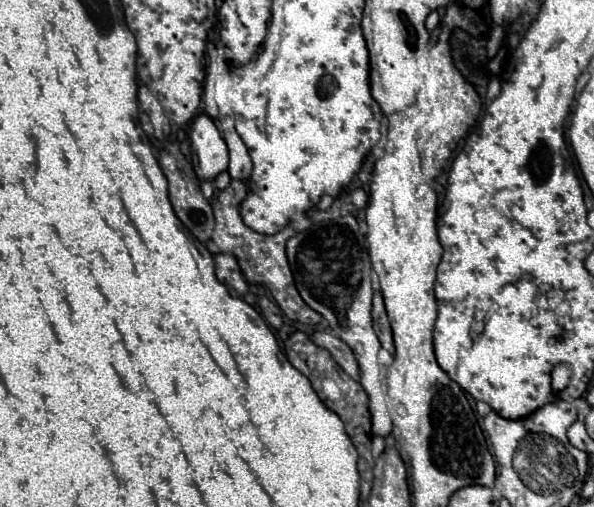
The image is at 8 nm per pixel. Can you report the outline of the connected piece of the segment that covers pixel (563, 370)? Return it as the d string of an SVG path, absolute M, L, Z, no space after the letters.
M557 365L557 367L553 369L551 377L553 377L553 391L555 391L555 393L559 393L561 389L565 389L565 387L567 387L569 377L571 377L571 369L569 369L567 365Z

